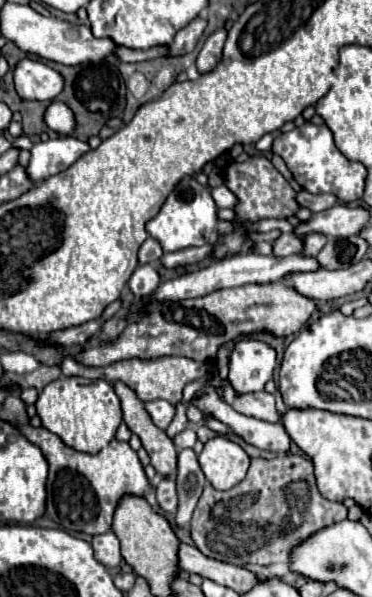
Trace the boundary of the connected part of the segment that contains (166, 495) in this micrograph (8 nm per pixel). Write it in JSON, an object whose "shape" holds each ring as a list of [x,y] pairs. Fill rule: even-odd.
{"shape":[[[163,477],[159,483],[157,483],[157,501],[159,505],[169,511],[169,513],[175,513],[177,511],[177,505],[179,505],[179,499],[177,499],[177,483],[173,477]]]}

